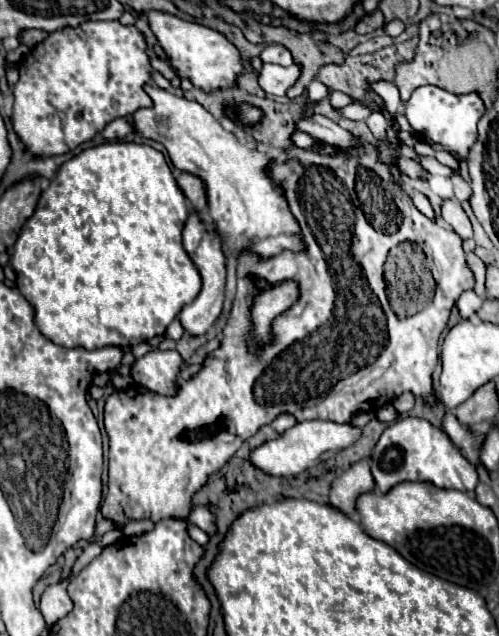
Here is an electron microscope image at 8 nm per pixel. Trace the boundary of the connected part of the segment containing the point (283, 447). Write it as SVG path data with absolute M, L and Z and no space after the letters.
M307 420L307 422L297 422L293 428L285 430L279 434L275 440L267 440L261 446L253 448L249 454L249 462L275 478L283 476L295 476L301 474L313 466L317 466L321 460L333 458L339 450L351 446L361 434L361 428L349 426L349 424L335 424L335 422L325 422L325 420Z

